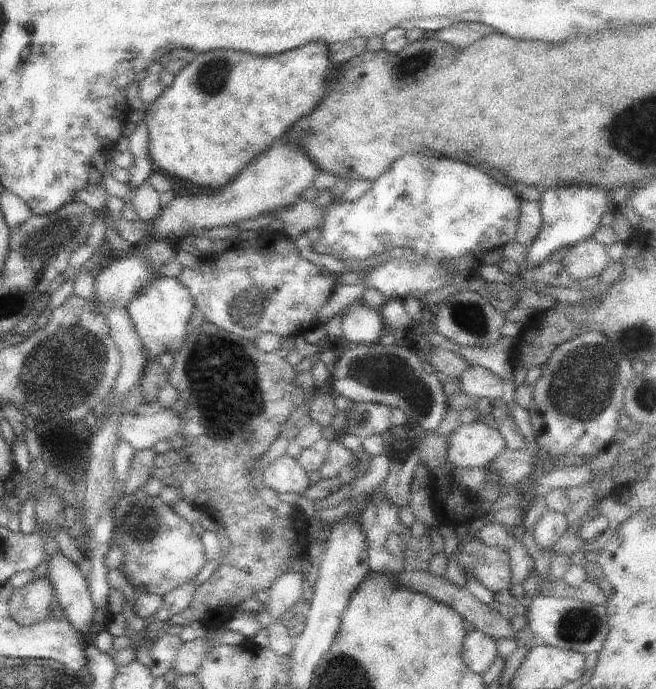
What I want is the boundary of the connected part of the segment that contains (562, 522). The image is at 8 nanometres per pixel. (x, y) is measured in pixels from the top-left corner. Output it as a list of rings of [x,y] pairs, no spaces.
[[[547,508],[545,514],[535,523],[531,533],[538,548],[553,554],[553,545],[569,526],[566,514]]]

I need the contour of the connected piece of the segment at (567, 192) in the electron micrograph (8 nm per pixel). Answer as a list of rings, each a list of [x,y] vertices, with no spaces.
[[[564,186],[545,189],[540,198],[542,213],[542,228],[528,249],[528,258],[523,266],[538,266],[540,262],[549,260],[551,254],[563,246],[572,246],[592,237],[597,227],[600,227],[602,216],[611,210],[613,205],[608,191],[598,186]]]

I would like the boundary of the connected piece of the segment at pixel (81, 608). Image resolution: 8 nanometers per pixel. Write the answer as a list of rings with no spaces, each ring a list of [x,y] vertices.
[[[62,554],[48,557],[47,564],[54,596],[62,608],[64,620],[68,620],[80,634],[92,636],[90,624],[94,622],[96,607],[84,574],[72,560]]]

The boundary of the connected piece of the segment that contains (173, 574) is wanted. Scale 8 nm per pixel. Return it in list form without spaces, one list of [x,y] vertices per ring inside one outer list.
[[[140,489],[133,494],[120,492],[114,514],[117,515],[118,530],[112,547],[118,546],[123,550],[125,563],[120,565],[120,572],[126,576],[126,580],[136,588],[136,591],[163,597],[171,590],[190,582],[204,568],[208,558],[201,537],[194,533],[192,525],[172,510],[160,496],[148,495]]]

